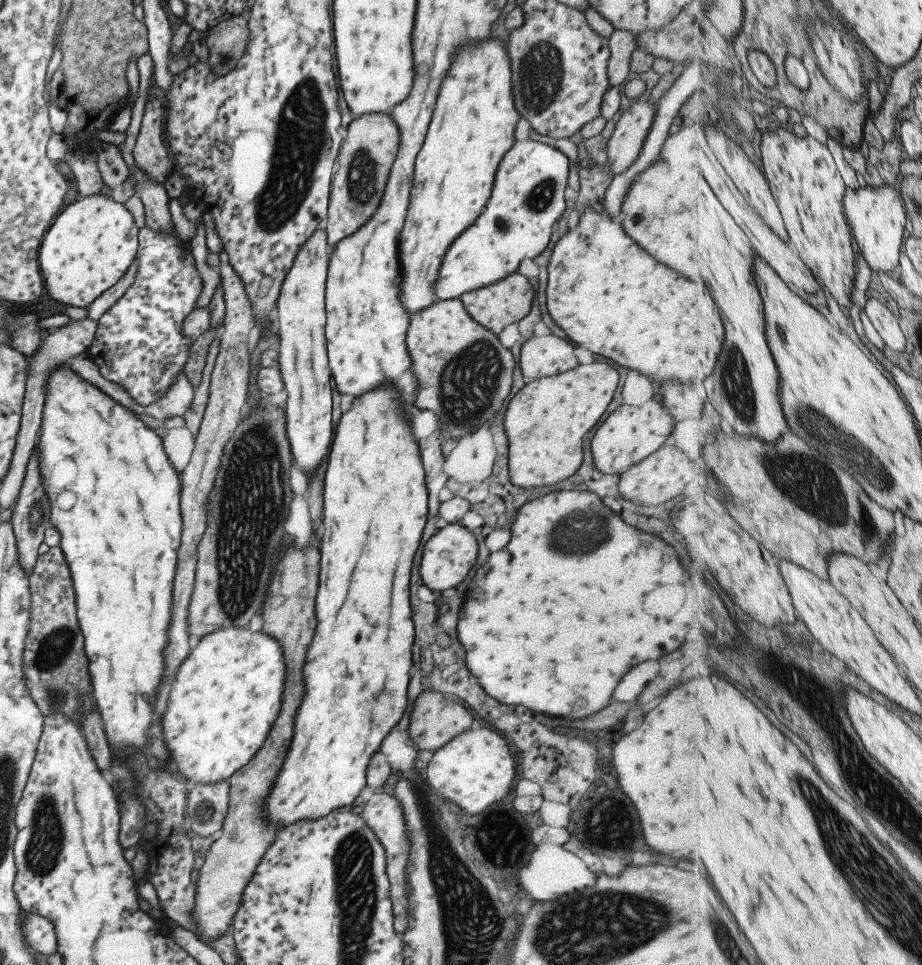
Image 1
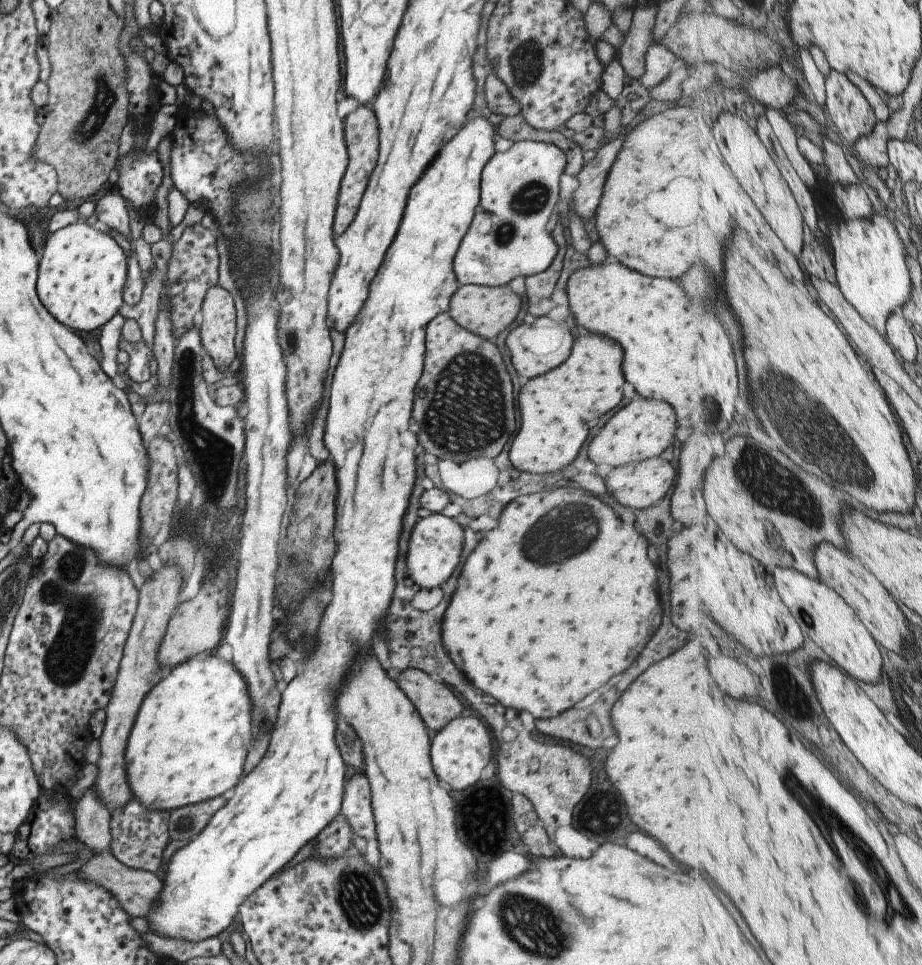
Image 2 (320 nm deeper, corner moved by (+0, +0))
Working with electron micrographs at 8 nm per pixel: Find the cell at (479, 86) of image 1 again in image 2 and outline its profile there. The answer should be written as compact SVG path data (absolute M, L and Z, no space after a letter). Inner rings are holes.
M477 118L469 124L465 124L443 148L441 148L441 156L437 152L437 156L433 158L433 162L429 164L429 168L425 168L425 174L419 178L419 182L409 190L407 196L407 204L405 204L405 212L399 224L399 230L391 242L391 246L387 248L385 256L383 256L383 264L377 270L375 278L369 284L369 292L365 298L365 304L361 306L361 310L357 312L355 320L351 322L349 330L345 330L345 346L339 358L339 364L335 366L333 374L331 374L331 386L329 386L329 410L327 410L327 420L325 420L325 434L323 434L323 442L325 448L329 450L329 458L333 460L333 464L337 464L337 472L335 472L335 480L337 480L337 504L335 504L335 528L333 528L333 536L337 536L337 550L335 550L335 558L331 562L331 598L327 604L327 610L323 612L321 618L321 628L317 632L317 648L315 652L309 656L309 664L307 660L303 660L303 674L297 676L295 680L291 680L291 684L285 686L285 690L281 692L281 704L277 710L277 724L273 726L271 738L269 738L269 746L267 752L259 759L259 762L252 768L245 776L238 780L238 783L232 788L232 794L227 798L225 804L211 816L205 828L199 834L196 834L189 840L187 844L176 850L165 868L165 875L161 890L150 904L151 907L144 914L149 928L154 934L163 938L179 938L179 940L186 940L189 942L199 942L205 938L217 936L219 932L223 932L235 918L237 918L238 908L240 904L248 898L252 892L255 892L271 875L277 873L297 852L301 846L305 846L309 840L317 836L317 833L325 828L340 812L340 804L342 799L343 787L345 786L345 766L343 760L337 758L337 746L333 740L333 730L335 730L335 716L331 714L331 706L333 706L333 692L337 690L337 684L341 684L347 664L351 662L353 656L353 648L361 646L365 650L369 650L371 646L371 634L377 632L377 628L373 628L373 624L377 624L391 600L391 590L393 590L393 564L395 564L395 554L397 554L397 538L399 538L399 530L401 530L401 518L405 514L407 508L407 498L411 494L413 482L415 482L415 436L407 430L409 424L409 412L411 412L411 400L413 400L413 388L421 376L421 368L423 368L423 332L425 326L431 318L435 318L439 313L448 312L448 304L453 292L458 287L458 280L454 275L452 269L452 262L457 252L457 247L461 242L462 236L473 218L473 212L477 208L477 200L479 200L479 172L485 166L485 163L491 158L494 150L495 128L489 121L484 118Z

